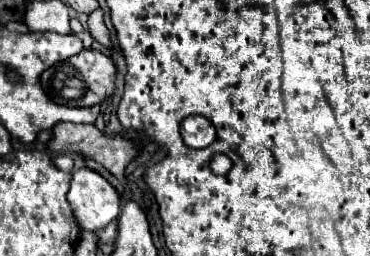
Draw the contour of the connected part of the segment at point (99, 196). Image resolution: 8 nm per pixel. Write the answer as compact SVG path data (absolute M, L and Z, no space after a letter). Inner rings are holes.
M83 167L73 173L67 195L81 229L99 231L119 217L119 195L107 179Z

